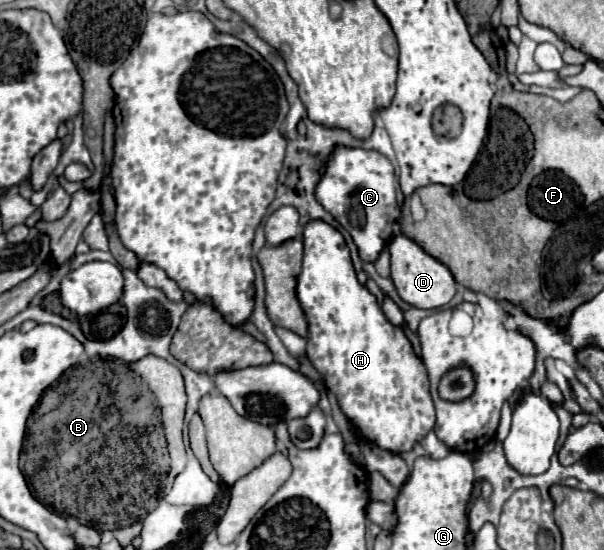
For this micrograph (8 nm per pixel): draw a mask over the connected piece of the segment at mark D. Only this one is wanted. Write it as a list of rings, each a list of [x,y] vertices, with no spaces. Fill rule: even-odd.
[[[398,234],[390,240],[388,244],[390,256],[392,256],[392,280],[396,286],[398,296],[408,302],[410,306],[416,308],[442,308],[446,306],[454,294],[456,294],[456,280],[450,274],[450,270],[440,264],[436,258],[432,258],[430,254],[426,254],[414,240]]]

